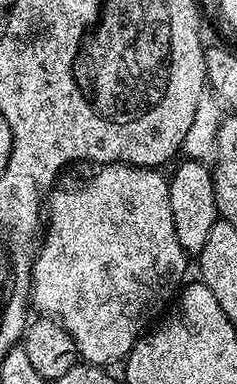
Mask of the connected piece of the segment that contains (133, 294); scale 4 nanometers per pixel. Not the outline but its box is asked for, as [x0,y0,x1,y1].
[31,164,187,367]

